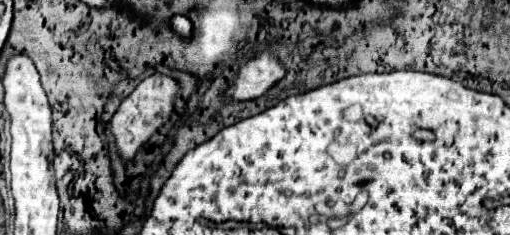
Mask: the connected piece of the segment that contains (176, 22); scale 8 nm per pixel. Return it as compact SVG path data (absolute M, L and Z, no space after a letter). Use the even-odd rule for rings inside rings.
M173 16L171 18L171 28L175 28L183 38L187 38L187 36L191 36L191 20L189 18L185 18L185 16Z

